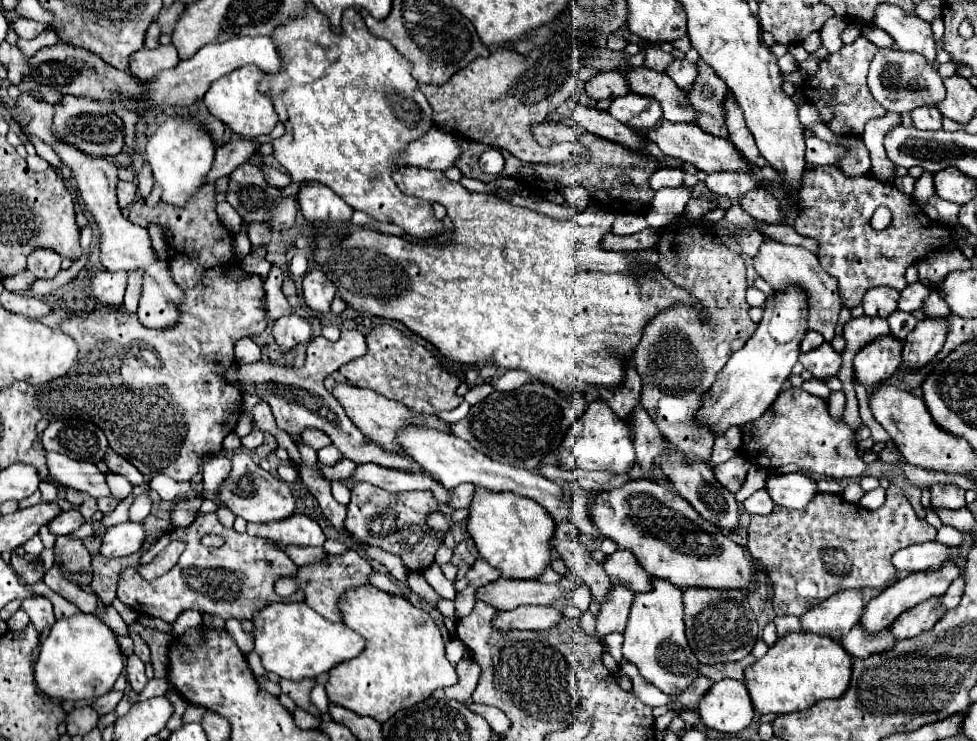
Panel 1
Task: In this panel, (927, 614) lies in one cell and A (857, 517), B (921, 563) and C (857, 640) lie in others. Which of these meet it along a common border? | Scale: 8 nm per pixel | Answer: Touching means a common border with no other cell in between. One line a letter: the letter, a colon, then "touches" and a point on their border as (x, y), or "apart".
A: apart
B: apart
C: touches (891, 634)

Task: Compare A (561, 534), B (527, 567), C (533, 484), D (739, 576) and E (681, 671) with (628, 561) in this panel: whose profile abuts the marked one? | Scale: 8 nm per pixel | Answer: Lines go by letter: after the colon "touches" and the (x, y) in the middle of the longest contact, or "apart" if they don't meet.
A: touches (606, 573)
B: apart
C: apart
D: touches (637, 560)
E: touches (649, 590)

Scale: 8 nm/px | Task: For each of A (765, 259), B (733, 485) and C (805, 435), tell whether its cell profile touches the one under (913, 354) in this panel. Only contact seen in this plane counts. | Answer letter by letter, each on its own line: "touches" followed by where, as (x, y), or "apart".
A: apart
B: apart
C: apart

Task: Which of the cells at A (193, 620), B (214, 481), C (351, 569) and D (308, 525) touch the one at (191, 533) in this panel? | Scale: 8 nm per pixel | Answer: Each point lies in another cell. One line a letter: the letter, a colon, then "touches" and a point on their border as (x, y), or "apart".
A: touches (185, 610)
B: apart
C: touches (302, 592)
D: touches (256, 536)

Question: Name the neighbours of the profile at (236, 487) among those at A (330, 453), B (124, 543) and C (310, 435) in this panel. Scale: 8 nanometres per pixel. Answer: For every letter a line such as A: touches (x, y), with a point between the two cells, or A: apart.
A: apart
B: apart
C: apart

